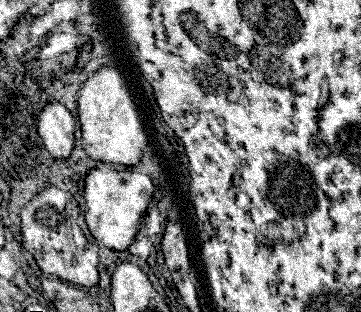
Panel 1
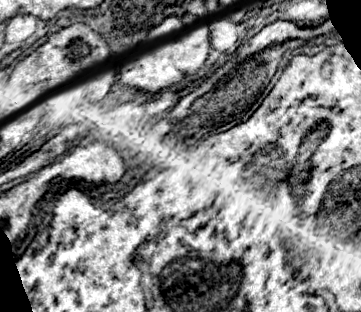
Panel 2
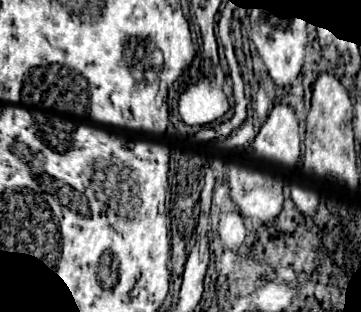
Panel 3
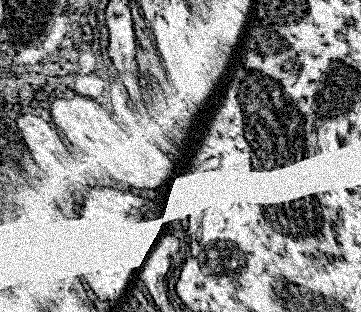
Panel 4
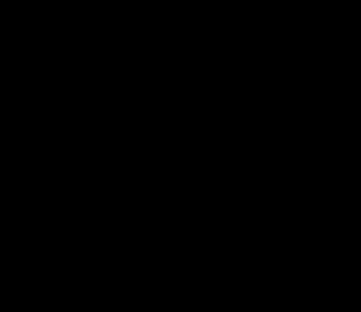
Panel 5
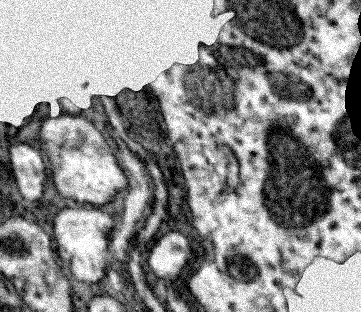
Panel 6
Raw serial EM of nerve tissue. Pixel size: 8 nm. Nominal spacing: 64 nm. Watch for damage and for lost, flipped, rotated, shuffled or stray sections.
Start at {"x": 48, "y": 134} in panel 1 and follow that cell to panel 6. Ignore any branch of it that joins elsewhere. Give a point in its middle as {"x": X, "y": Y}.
{"x": 28, "y": 166}

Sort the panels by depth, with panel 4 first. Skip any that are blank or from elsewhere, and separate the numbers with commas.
4, 3, 6, 2, 1

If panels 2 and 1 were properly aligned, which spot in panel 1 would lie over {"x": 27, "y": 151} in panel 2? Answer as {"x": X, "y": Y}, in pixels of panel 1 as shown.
{"x": 171, "y": 286}

